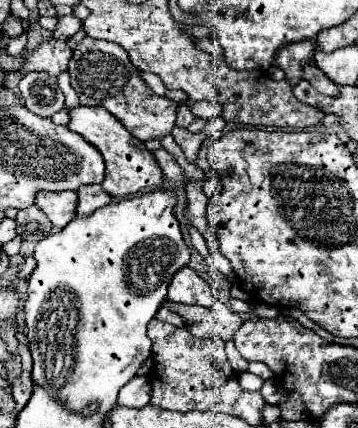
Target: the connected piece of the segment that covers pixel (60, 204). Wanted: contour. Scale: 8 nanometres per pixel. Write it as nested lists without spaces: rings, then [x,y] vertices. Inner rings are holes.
[[[39,192],[35,204],[49,216],[53,226],[67,226],[75,218],[75,192]]]

